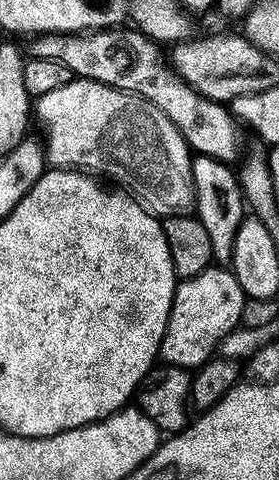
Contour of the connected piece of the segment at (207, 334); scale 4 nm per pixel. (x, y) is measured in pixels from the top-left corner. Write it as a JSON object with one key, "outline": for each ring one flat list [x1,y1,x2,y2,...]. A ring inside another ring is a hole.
{"outline":[[212,266,201,274,180,279,171,299,165,334,159,344,158,359,172,368,188,370,195,370,200,364,206,364,218,349,223,336,240,326,244,299,235,273,223,266]]}

